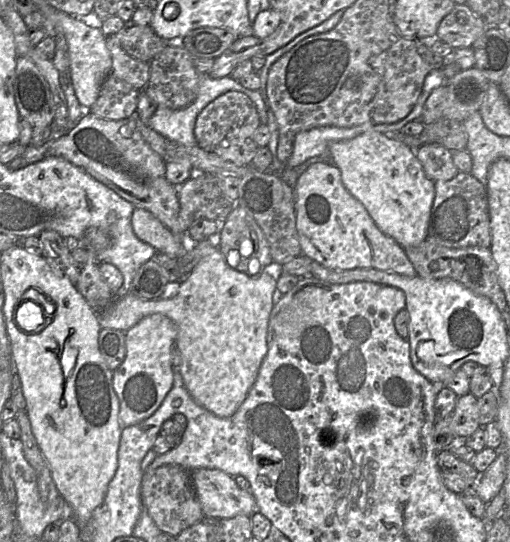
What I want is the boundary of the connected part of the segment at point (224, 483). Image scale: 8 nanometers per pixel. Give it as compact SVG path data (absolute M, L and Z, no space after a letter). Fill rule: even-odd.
M197 468L191 471L196 496L206 518L231 518L257 512L250 490L242 490L233 476L219 470Z

